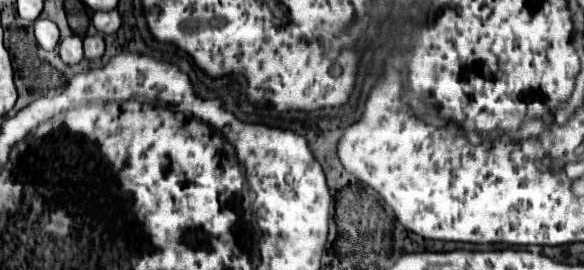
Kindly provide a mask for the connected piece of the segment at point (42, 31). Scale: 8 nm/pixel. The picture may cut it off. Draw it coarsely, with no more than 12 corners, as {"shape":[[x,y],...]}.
{"shape":[[37,19],[35,37],[45,51],[59,43],[59,29],[53,21]]}

